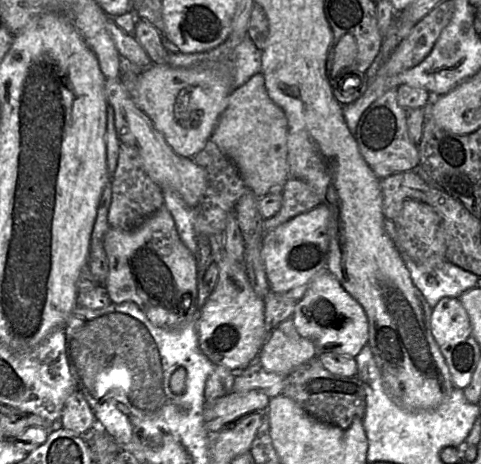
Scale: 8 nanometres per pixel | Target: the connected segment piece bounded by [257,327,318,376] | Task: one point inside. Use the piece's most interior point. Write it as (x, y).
(281, 354)

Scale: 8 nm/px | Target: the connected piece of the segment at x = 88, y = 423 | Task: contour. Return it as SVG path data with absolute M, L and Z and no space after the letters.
M78 390L66 400L59 420L62 429L68 429L78 434L84 434L98 425L93 410Z

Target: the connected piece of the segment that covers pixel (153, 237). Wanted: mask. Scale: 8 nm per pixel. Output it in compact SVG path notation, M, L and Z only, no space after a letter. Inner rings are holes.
M165 204L142 225L130 231L109 227L104 238L108 258L108 277L105 288L112 303L135 303L156 326L178 329L198 315L198 262L194 254L182 242L175 220Z

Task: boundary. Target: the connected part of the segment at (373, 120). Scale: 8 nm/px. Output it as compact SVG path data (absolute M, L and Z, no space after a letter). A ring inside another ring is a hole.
M392 89L375 100L360 118L354 137L365 162L380 179L400 172L417 171L418 145L410 138L406 116L407 110L397 102L397 89Z

